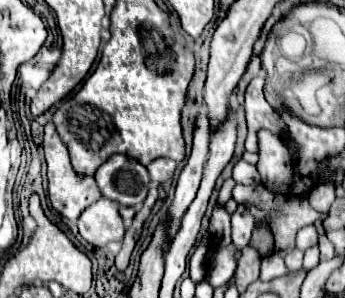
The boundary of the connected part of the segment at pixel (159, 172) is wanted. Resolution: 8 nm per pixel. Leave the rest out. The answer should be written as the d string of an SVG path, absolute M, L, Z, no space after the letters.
M156 158L154 162L148 164L148 172L150 172L150 180L154 182L168 182L172 176L174 176L174 170L176 170L176 162L170 160L170 158Z

